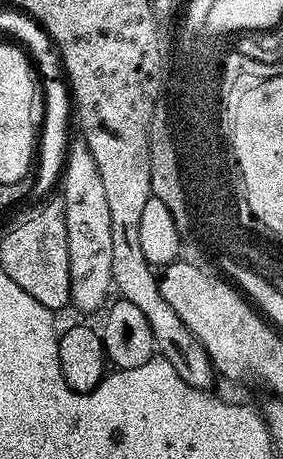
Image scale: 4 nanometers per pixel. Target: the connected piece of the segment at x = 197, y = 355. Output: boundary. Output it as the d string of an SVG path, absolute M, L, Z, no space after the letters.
M111 222L111 274L113 275L113 288L122 296L126 305L135 307L141 311L143 318L153 331L153 346L168 367L173 369L187 386L194 388L212 389L215 369L207 350L187 330L187 326L171 310L171 306L161 296L159 276L154 265L143 258L143 246L139 243L139 230L135 230L135 222Z

